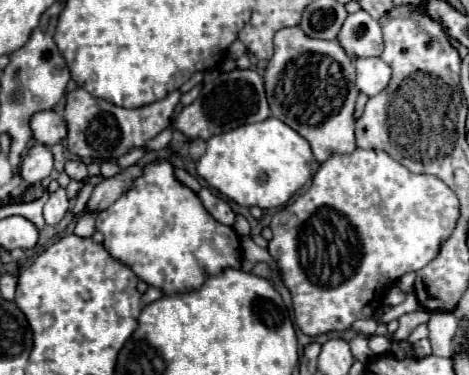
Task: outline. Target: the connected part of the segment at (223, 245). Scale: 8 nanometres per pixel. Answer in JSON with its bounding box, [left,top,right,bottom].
[95,161,241,295]

